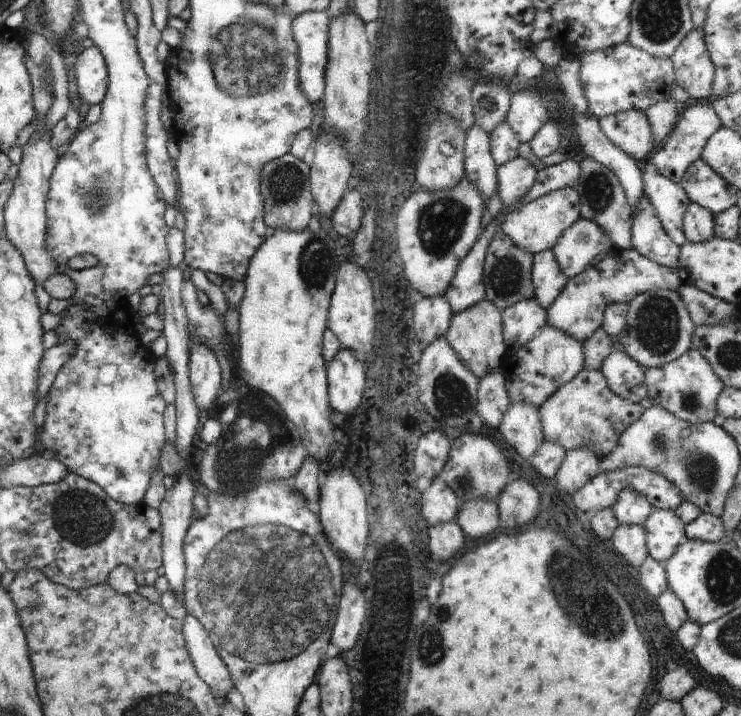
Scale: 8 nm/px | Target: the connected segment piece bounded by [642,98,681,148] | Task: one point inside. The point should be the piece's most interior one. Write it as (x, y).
(662, 116)

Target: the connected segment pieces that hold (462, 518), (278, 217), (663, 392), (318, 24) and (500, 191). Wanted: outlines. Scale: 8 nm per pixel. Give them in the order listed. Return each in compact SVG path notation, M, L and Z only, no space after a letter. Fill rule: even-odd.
M490 499L466 501L460 508L455 522L468 538L484 540L500 528L497 503Z
M288 153L265 164L261 170L260 190L264 197L264 222L275 228L286 227L293 231L304 230L314 213L315 200L311 193L309 166Z
M694 346L668 364L644 369L644 383L647 386L646 395L654 400L654 405L692 424L714 420L717 415L716 399L724 388L723 382Z
M326 11L303 12L291 24L299 60L299 83L312 103L325 93L330 16Z
M520 156L497 168L497 194L503 205L512 207L521 201L536 180L533 165Z

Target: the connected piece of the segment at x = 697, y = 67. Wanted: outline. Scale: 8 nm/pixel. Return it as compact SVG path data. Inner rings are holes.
M692 29L680 46L669 58L672 61L676 82L688 94L690 101L708 101L713 99L712 85L714 82L715 66L705 45L704 30Z

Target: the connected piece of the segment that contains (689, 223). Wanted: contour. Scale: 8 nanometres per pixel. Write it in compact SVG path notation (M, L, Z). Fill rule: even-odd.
M689 202L683 218L683 231L687 241L701 243L715 236L714 215L707 208Z

